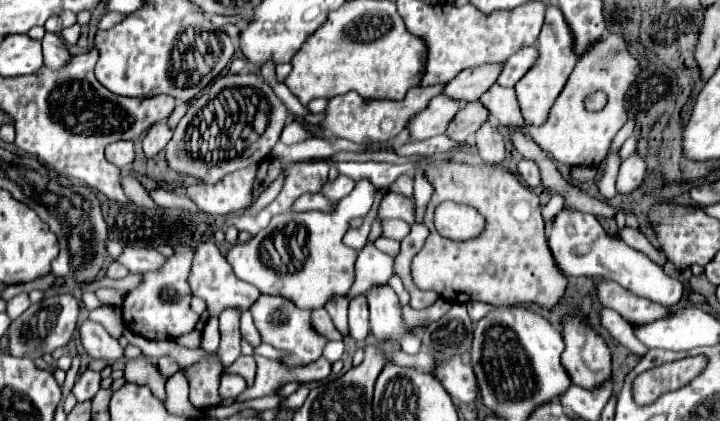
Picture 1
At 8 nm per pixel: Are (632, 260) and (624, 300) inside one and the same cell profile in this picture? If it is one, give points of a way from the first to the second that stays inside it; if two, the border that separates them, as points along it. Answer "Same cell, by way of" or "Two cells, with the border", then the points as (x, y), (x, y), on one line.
Two cells, with the border (599, 279), (616, 281), (620, 286), (623, 286), (639, 297), (644, 297), (649, 299), (649, 301), (653, 301), (653, 303), (673, 309)

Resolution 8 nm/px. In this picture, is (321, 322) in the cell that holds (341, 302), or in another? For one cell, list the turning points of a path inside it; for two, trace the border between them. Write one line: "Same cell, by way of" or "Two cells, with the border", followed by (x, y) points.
Two cells, with the border (325, 308), (327, 310), (327, 313), (331, 316), (331, 319), (333, 320), (335, 327), (339, 330), (339, 333), (341, 333), (341, 335), (344, 338)

